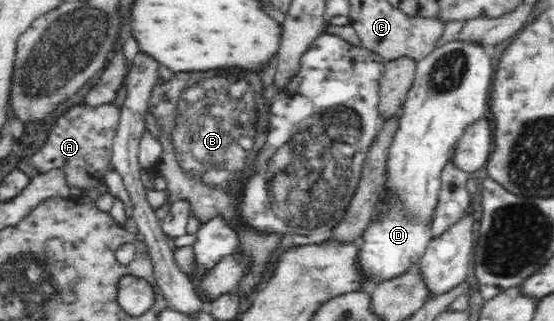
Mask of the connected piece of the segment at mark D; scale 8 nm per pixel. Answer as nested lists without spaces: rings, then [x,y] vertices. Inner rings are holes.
[[[450,41],[442,47],[434,48],[417,63],[416,78],[399,113],[398,129],[394,135],[390,158],[387,159],[384,190],[388,192],[388,199],[384,203],[378,201],[373,221],[359,237],[363,239],[363,243],[358,263],[361,265],[362,275],[366,276],[366,286],[363,290],[370,291],[370,287],[401,276],[414,265],[418,265],[430,240],[434,238],[432,223],[439,200],[442,170],[452,159],[453,150],[466,128],[486,118],[494,73],[490,58],[484,53],[484,45],[476,44],[474,41]]]

